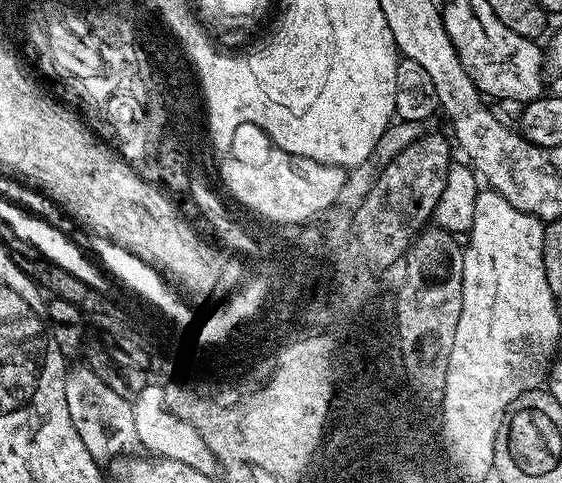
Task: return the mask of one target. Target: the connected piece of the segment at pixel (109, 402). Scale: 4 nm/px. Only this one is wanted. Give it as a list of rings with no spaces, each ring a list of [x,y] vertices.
[[[91,366],[69,367],[67,374],[66,404],[70,406],[70,418],[74,418],[74,426],[92,457],[97,462],[111,462],[128,454],[132,447],[137,447],[140,438],[132,421],[133,401],[106,386]]]

